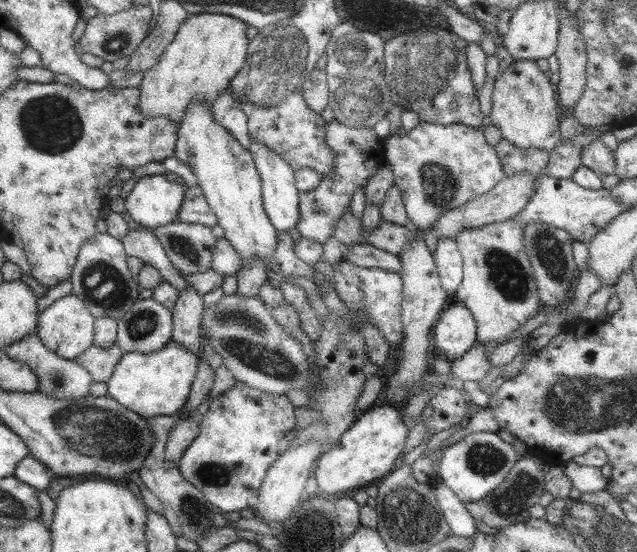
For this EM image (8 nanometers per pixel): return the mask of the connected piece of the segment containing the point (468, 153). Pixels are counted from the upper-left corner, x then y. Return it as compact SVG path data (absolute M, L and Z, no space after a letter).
M419 122L404 136L383 139L386 142L385 160L392 169L394 184L401 189L406 216L410 225L420 233L431 228L445 212L489 193L506 176L496 147L485 141L485 135L477 127L467 127L462 123L439 125Z

